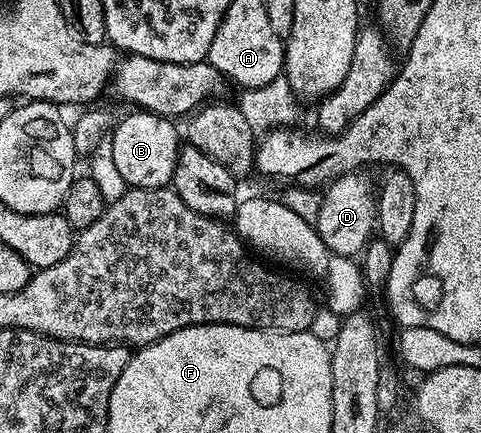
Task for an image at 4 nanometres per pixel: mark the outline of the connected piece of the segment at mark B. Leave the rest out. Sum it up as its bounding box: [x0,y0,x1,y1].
[108,109,183,189]

